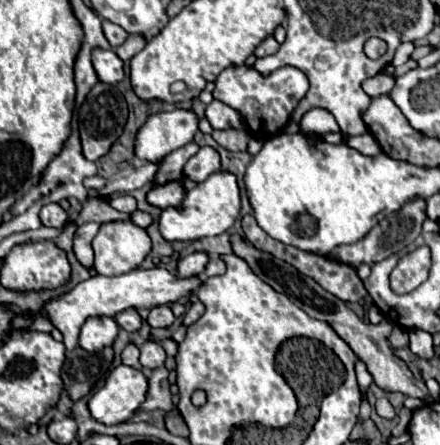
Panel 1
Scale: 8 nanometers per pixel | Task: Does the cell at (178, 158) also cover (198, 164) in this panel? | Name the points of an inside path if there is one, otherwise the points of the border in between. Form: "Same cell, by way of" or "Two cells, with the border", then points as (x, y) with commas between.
Two cells, with the border (183, 171), (185, 163), (187, 163), (187, 161), (191, 157), (193, 157), (193, 155), (197, 154), (197, 151), (199, 151), (200, 147)

